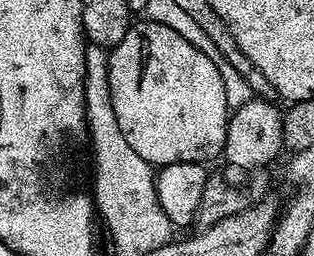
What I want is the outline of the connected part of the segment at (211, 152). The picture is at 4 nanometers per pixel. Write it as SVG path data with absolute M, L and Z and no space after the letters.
M136 21L128 28L126 37L111 48L108 61L114 117L130 149L134 149L143 161L159 169L169 167L171 163L207 164L208 159L221 158L230 108L218 65L214 65L206 53L199 51L194 44L186 41L186 37L182 37L182 33L174 33L174 29L167 25Z

